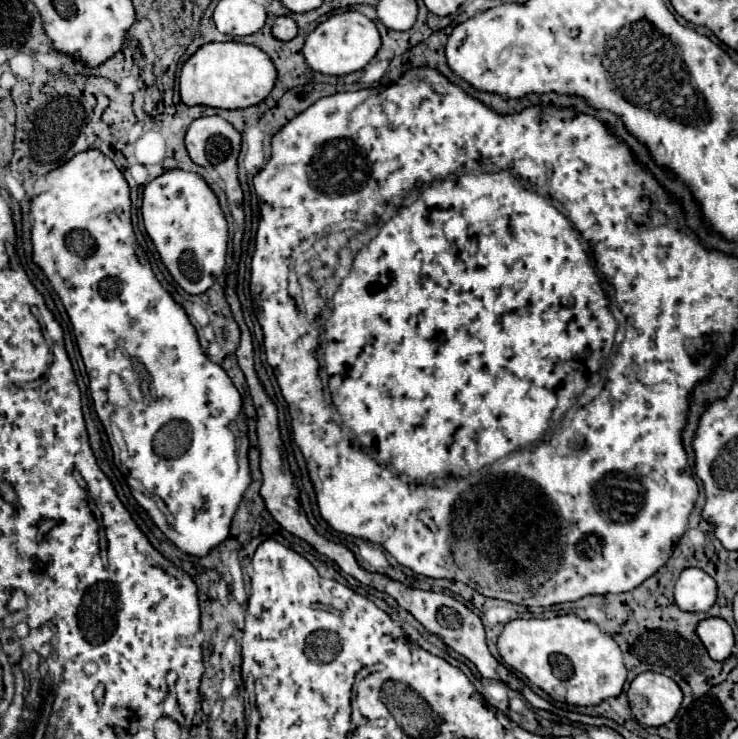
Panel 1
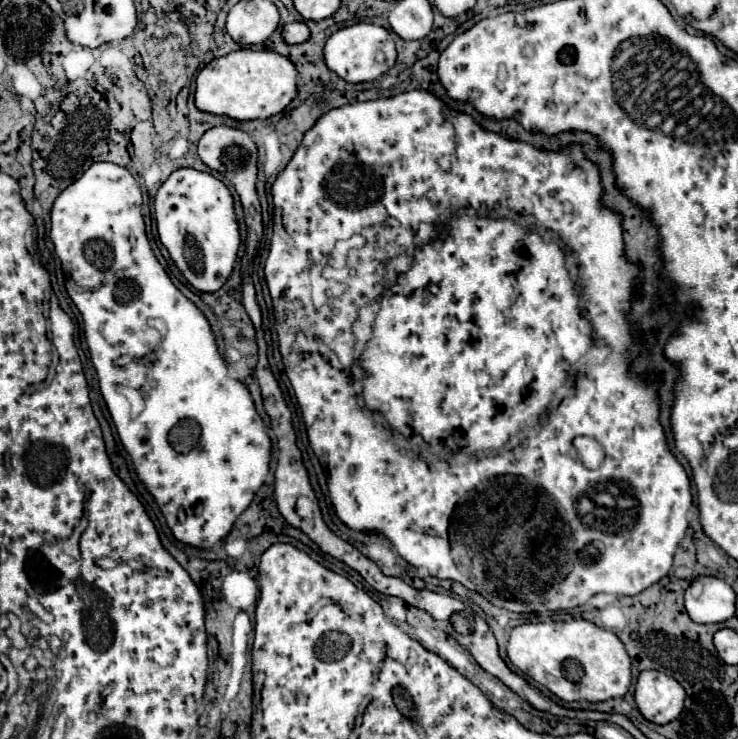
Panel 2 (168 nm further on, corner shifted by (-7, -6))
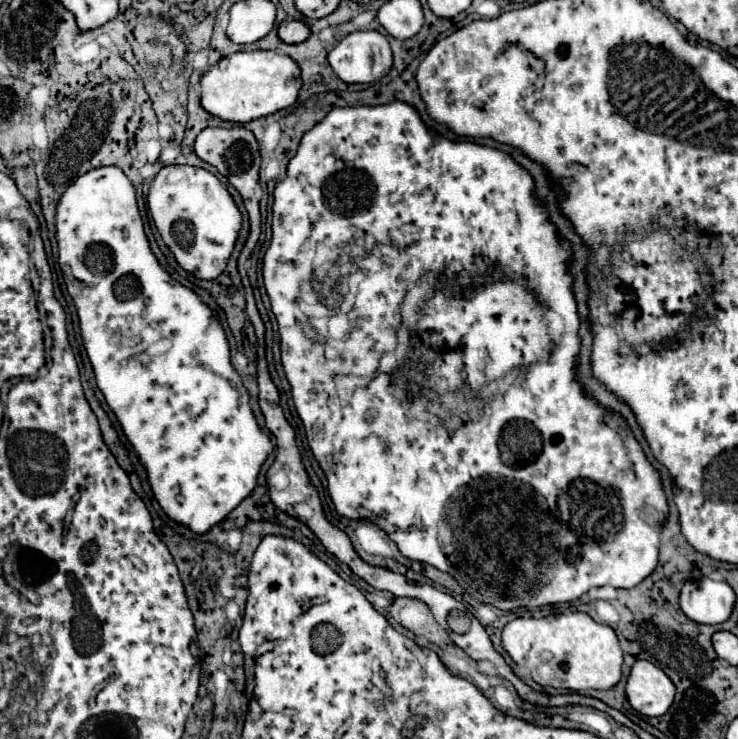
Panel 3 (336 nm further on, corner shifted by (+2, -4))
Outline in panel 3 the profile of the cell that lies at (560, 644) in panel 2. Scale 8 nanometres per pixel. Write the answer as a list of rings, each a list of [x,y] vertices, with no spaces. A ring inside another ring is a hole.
[[[580,611],[551,614],[543,618],[518,617],[503,630],[503,648],[519,664],[531,670],[531,678],[541,686],[571,692],[607,690],[621,680],[623,654],[611,626],[595,622]]]

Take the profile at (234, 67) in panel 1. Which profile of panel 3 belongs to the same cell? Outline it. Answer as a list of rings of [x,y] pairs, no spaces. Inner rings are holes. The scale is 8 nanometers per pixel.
[[[271,50],[235,52],[221,58],[201,78],[201,104],[203,108],[227,122],[247,124],[255,118],[275,114],[295,104],[301,90],[301,72],[295,60]]]

